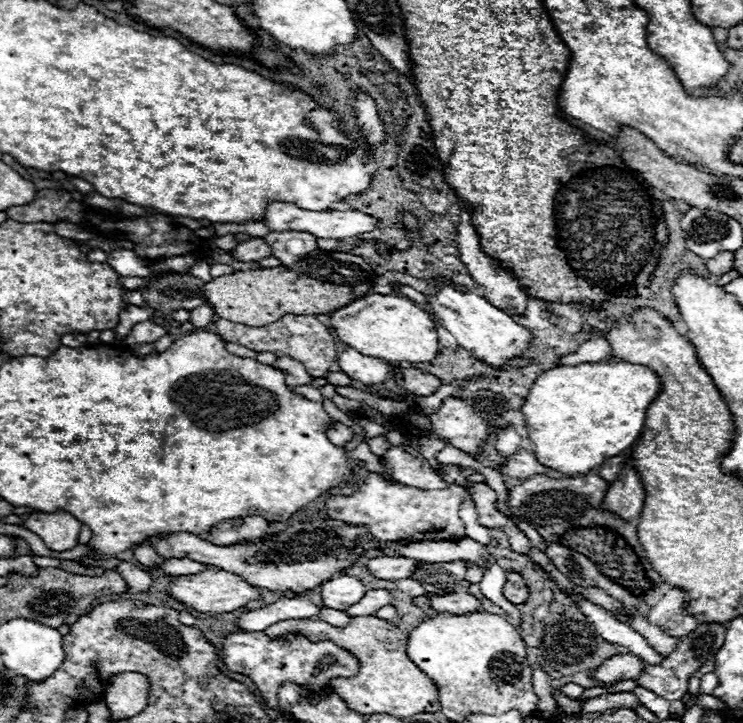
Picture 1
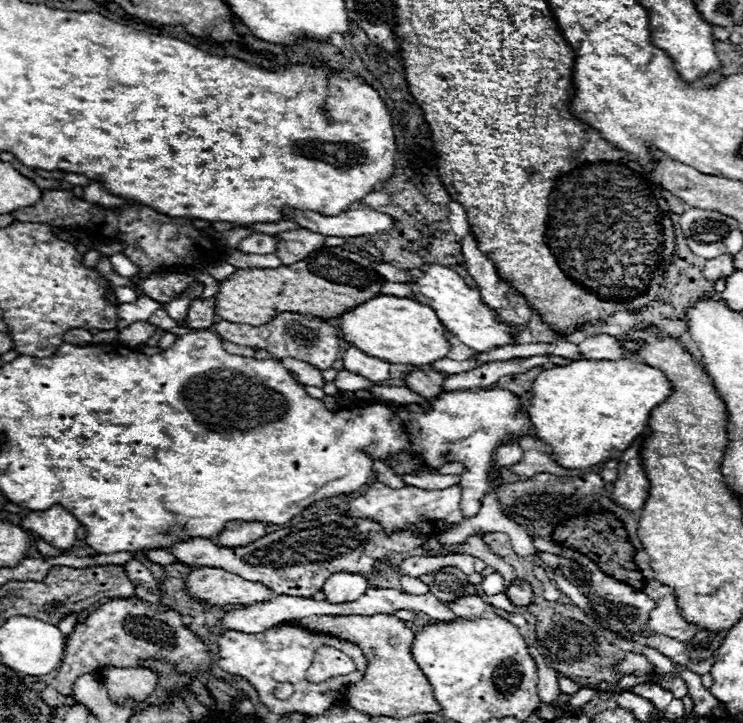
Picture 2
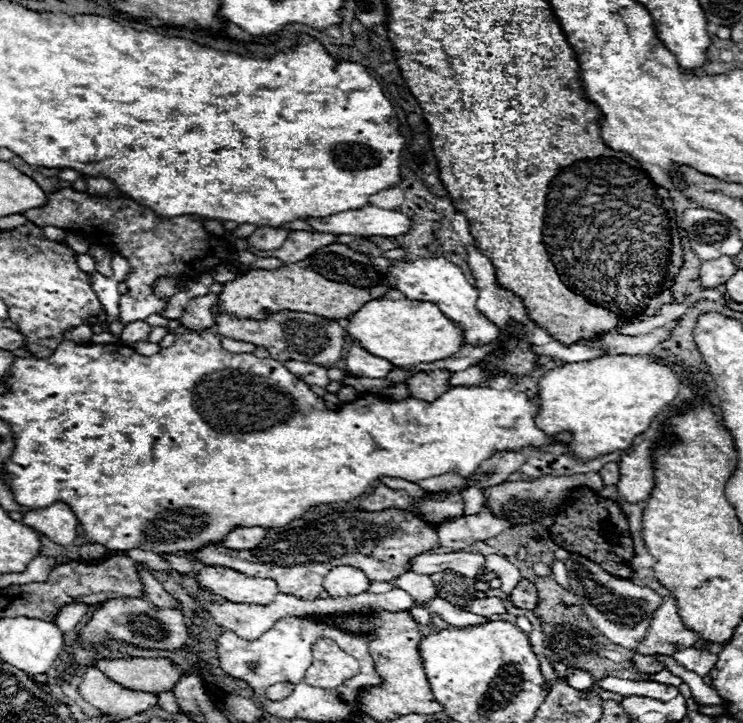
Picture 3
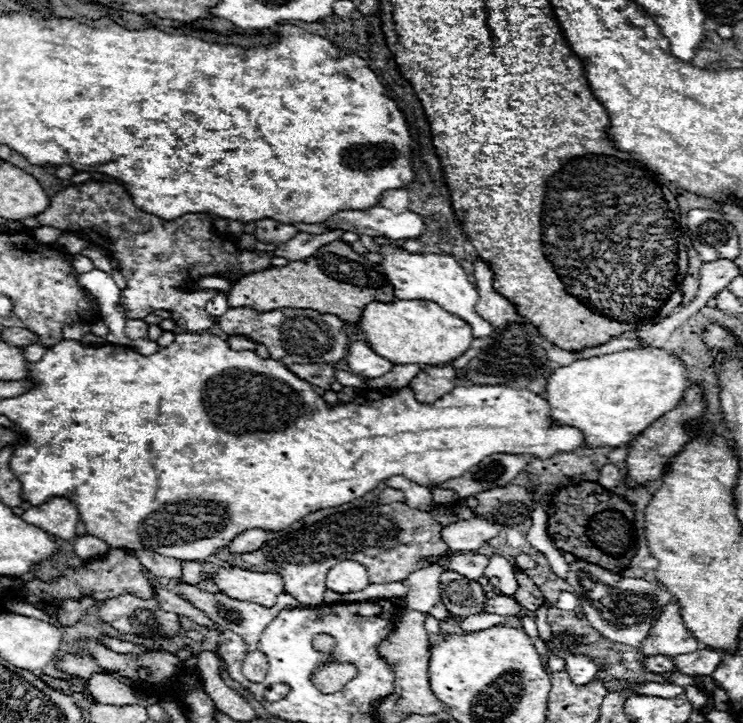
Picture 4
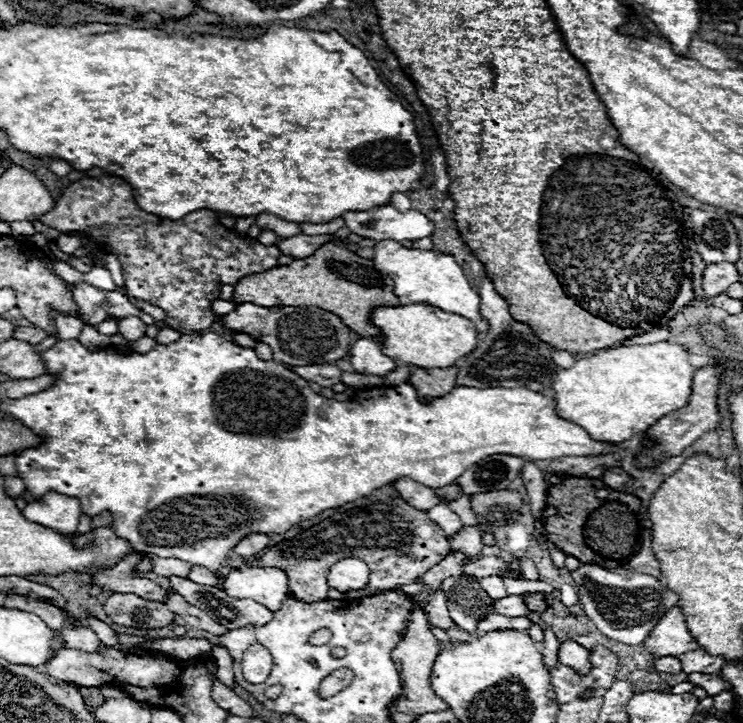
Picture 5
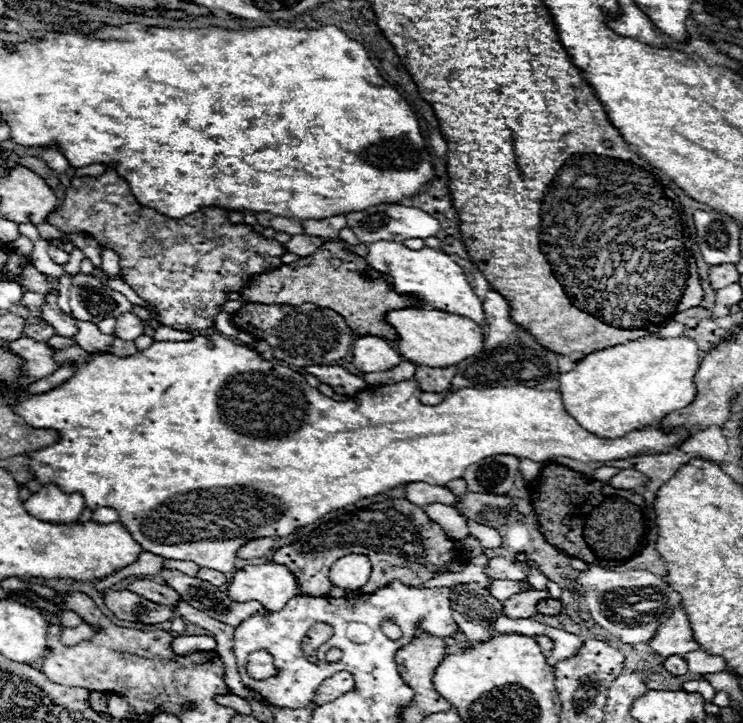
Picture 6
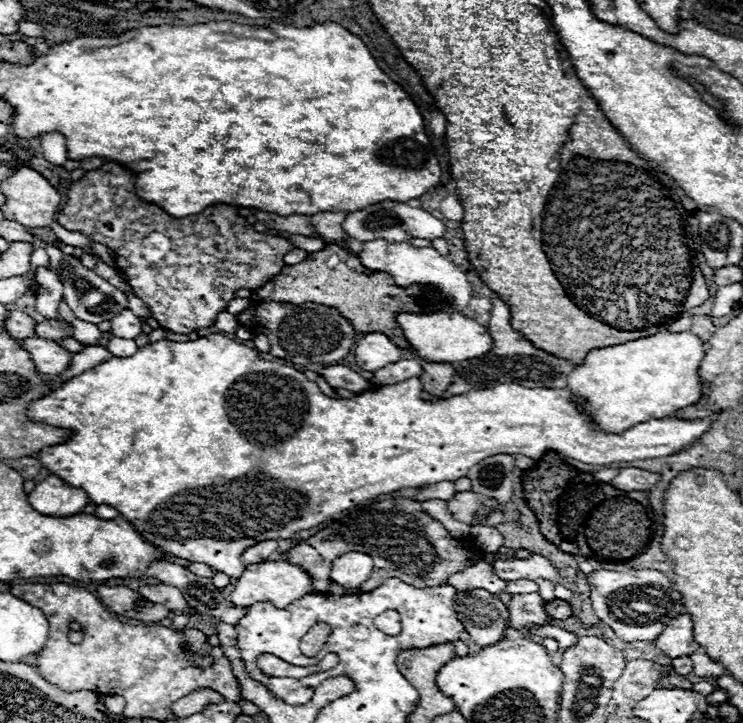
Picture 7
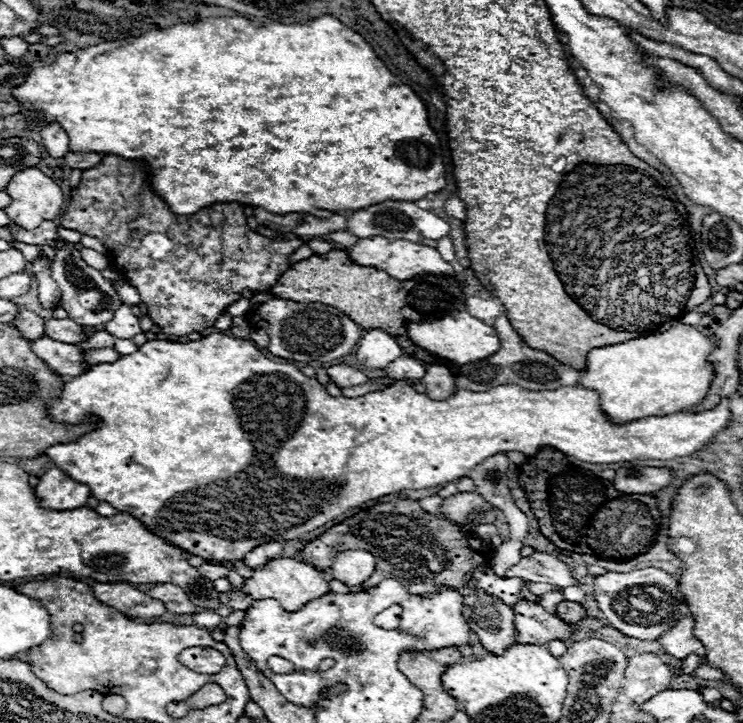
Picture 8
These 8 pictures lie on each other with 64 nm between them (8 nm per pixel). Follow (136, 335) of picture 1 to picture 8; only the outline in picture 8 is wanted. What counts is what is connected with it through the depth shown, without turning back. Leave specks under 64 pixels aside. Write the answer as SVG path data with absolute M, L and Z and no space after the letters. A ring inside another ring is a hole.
M120 306L114 312L114 318L110 322L106 322L106 332L112 334L114 338L134 338L136 334L140 334L140 320L134 314L134 310L130 306Z

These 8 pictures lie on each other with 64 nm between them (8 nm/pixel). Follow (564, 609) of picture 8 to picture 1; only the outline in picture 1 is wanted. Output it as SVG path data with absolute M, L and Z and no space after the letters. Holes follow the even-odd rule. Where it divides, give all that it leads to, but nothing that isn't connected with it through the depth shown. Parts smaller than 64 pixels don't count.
M506 572L506 586L504 586L504 596L512 604L522 604L528 598L528 588L524 584L524 578L518 572Z

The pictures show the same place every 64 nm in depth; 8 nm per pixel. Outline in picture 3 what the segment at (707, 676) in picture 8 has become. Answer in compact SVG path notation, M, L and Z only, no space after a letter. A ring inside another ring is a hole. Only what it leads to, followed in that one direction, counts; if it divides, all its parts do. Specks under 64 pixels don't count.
M676 646L672 658L680 666L686 666L688 670L692 670L696 674L702 674L702 676L706 676L714 668L714 664L716 664L716 654L712 654L712 652L698 652L694 648L686 650L682 646Z

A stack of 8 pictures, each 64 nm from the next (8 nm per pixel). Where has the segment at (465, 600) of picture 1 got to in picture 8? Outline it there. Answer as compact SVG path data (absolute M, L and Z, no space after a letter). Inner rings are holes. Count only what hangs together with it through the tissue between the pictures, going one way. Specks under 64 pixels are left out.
M520 598L514 606L514 628L518 630L518 642L524 644L546 644L548 640L570 638L574 642L574 632L554 614L548 614L540 604L526 602Z

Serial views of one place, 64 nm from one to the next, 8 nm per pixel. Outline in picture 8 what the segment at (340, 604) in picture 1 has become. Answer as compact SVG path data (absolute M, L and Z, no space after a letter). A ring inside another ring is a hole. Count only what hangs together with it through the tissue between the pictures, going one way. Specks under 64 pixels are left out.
M346 550L334 558L330 566L330 576L346 586L358 586L372 576L374 568L376 564L370 552Z

